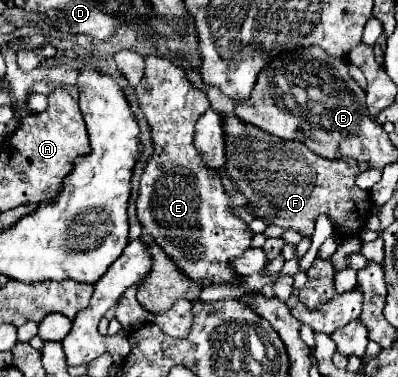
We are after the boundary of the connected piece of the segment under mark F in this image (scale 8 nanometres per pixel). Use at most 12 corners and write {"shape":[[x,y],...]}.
{"shape":[[223,112],[223,174],[257,218],[363,232],[357,160],[321,158]]}

